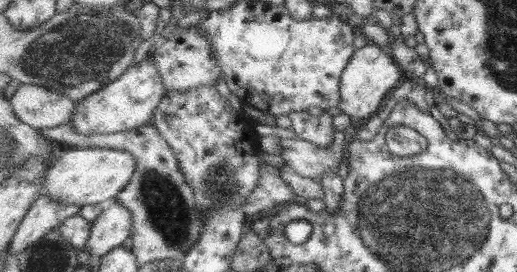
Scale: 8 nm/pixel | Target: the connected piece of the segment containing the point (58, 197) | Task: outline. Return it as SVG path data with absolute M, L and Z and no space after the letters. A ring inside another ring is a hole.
M68 148L61 149L46 175L46 190L52 201L65 202L66 205L84 207L90 204L109 204L132 181L138 169L138 160L132 152L116 148Z

